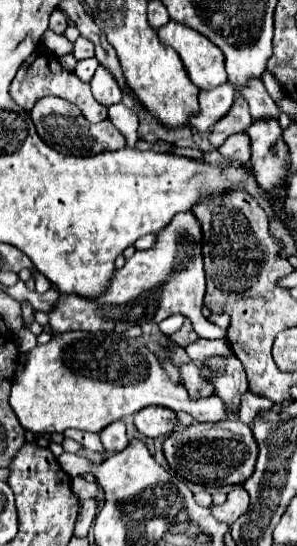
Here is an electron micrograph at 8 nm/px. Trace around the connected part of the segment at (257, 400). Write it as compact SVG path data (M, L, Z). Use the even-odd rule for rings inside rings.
M247 391L243 397L241 397L241 411L239 411L239 421L247 423L247 425L253 425L255 417L265 411L265 409L271 409L273 403L265 397L259 397L259 395L253 395L251 391Z

